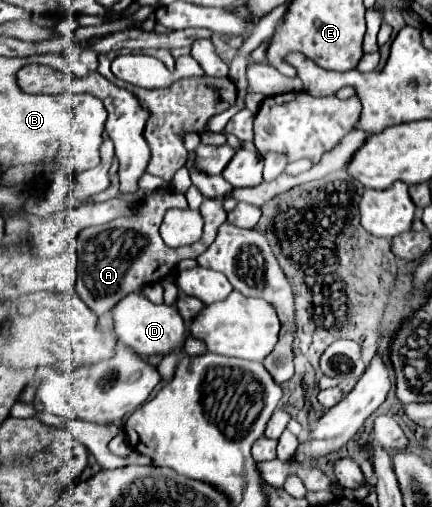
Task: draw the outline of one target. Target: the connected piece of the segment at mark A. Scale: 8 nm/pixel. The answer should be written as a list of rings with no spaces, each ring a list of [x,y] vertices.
[[[172,188],[158,190],[148,202],[140,204],[140,214],[136,218],[116,218],[116,222],[108,222],[104,226],[94,226],[82,230],[78,236],[78,280],[76,292],[96,314],[108,312],[114,300],[124,294],[138,290],[152,282],[162,282],[168,278],[180,260],[198,258],[216,238],[220,224],[226,220],[226,212],[222,210],[222,200],[204,200],[200,206],[200,214],[204,216],[204,234],[198,242],[182,248],[168,248],[160,238],[160,224],[164,212],[168,208],[186,208],[186,198],[174,194]]]

